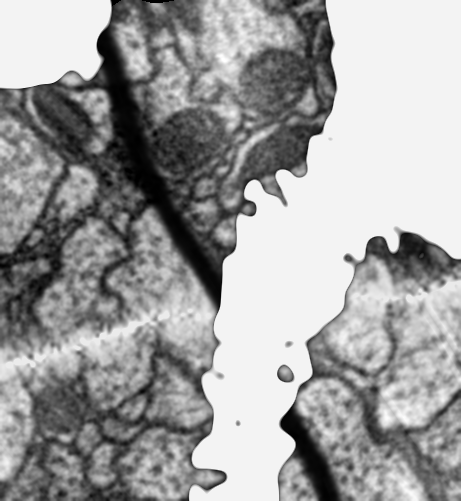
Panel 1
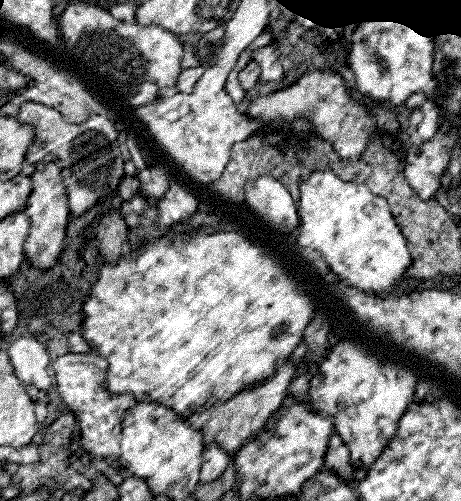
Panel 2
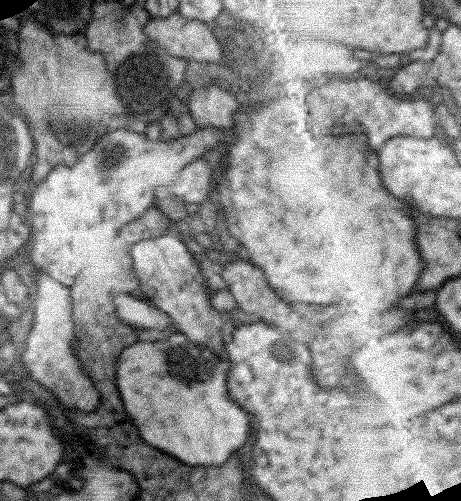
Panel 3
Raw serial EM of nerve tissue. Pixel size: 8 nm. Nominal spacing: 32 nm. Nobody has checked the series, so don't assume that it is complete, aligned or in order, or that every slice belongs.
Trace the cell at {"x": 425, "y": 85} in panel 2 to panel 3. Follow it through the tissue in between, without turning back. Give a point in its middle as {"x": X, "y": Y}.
{"x": 18, "y": 444}

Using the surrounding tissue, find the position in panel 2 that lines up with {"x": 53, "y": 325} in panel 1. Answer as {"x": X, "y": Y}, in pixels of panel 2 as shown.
{"x": 107, "y": 446}

